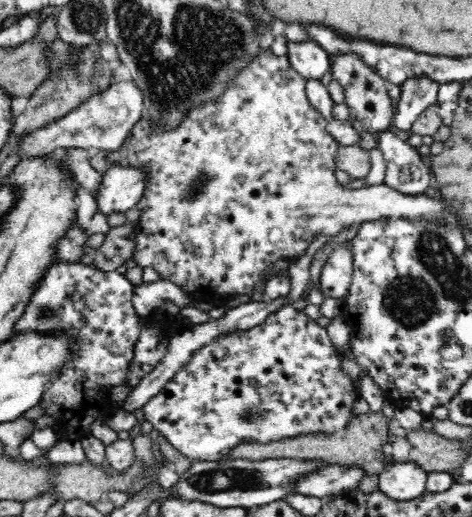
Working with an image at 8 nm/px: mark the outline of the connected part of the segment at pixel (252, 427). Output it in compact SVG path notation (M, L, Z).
M286 304L279 307L277 311L269 313L269 317L263 323L245 331L236 331L226 336L219 336L210 344L202 347L195 355L192 355L190 362L175 377L171 378L157 395L151 397L142 408L146 420L153 427L157 427L177 451L193 459L193 461L217 462L217 459L221 459L223 455L227 455L231 451L231 447L235 447L237 443L247 441L247 439L269 443L269 441L277 441L277 439L283 439L283 437L297 437L297 435L307 435L307 433L326 433L327 435L339 433L339 431L343 431L347 421L353 417L351 405L358 398L351 378L341 370L341 358L337 356L337 350L329 340L325 327L317 325L315 320L308 317L303 311L293 308L291 304Z

